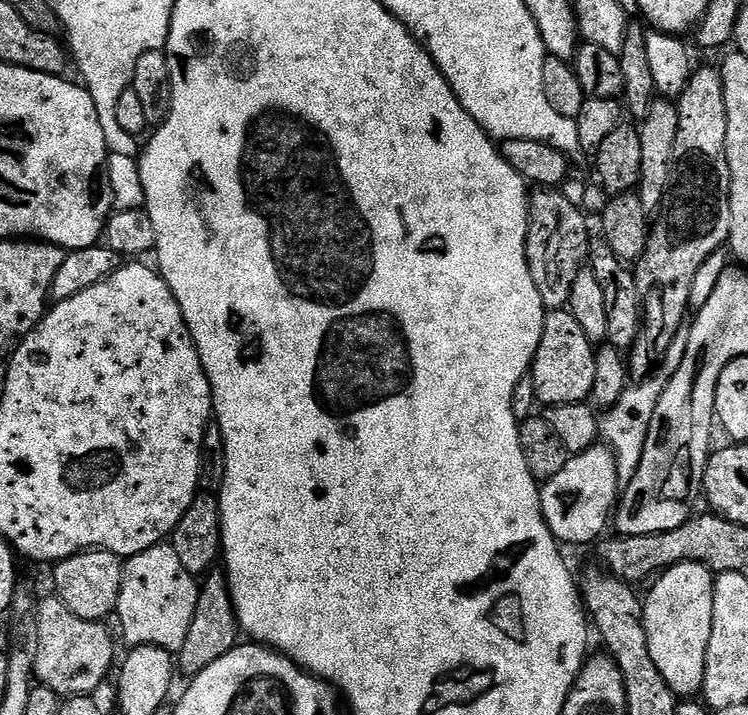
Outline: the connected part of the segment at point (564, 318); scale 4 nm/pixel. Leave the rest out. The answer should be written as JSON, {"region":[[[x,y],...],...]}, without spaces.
{"region":[[[567,310],[549,311],[530,369],[537,401],[544,406],[585,403],[594,390],[595,361],[596,348],[586,338],[586,330],[578,326],[578,318]]]}

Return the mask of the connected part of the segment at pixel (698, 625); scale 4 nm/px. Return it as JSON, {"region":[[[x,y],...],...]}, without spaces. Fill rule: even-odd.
{"region":[[[686,562],[666,568],[659,573],[660,588],[644,600],[646,642],[650,642],[650,658],[666,678],[677,698],[696,698],[701,695],[706,670],[706,650],[714,622],[714,586],[711,568],[705,564]]]}

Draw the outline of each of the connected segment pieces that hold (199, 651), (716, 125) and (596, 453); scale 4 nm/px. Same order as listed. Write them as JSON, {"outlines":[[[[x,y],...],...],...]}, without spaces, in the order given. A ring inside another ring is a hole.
{"outlines":[[[[212,570],[203,577],[202,583],[200,584],[198,606],[194,606],[194,618],[190,622],[190,631],[186,633],[186,642],[182,642],[178,653],[179,671],[181,668],[186,674],[185,677],[188,678],[202,674],[202,670],[206,670],[213,662],[223,660],[226,654],[233,652],[241,636],[242,629],[236,617],[236,608],[232,605],[232,595],[230,594],[227,575],[223,571]]],[[[697,67],[686,90],[682,90],[676,109],[678,142],[674,142],[674,162],[668,183],[668,194],[651,225],[646,250],[634,264],[636,285],[642,297],[640,336],[636,340],[636,345],[630,350],[630,372],[636,378],[647,377],[650,369],[670,346],[675,332],[685,323],[684,312],[689,311],[688,299],[695,274],[706,262],[706,258],[727,245],[730,234],[730,166],[726,162],[726,98],[722,90],[719,67]]],[[[597,446],[575,453],[566,466],[562,466],[562,470],[543,485],[540,509],[561,545],[588,544],[605,535],[604,527],[607,524],[609,527],[610,513],[618,504],[618,482],[615,454],[607,446]]]]}

